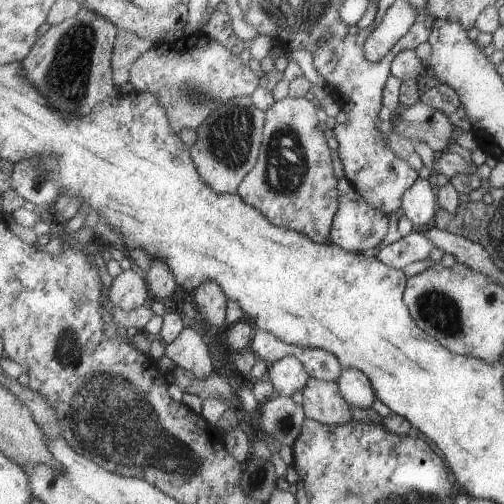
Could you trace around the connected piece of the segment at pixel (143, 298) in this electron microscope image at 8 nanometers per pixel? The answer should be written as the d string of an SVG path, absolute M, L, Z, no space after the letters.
M135 267L114 278L106 296L114 306L125 311L136 310L152 300L145 275Z

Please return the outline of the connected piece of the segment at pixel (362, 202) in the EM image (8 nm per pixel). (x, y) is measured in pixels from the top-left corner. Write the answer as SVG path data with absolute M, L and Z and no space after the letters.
M340 174L339 180L340 208L334 219L330 235L331 243L350 252L370 254L372 250L375 250L375 246L379 246L381 240L387 236L387 232L389 232L389 216L365 200L345 176Z

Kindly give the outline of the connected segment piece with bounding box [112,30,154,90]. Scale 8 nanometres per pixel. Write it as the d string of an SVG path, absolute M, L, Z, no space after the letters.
M122 30L119 32L112 59L114 82L119 90L130 83L131 66L139 59L139 56L148 52L153 46L153 43L145 41L133 32Z

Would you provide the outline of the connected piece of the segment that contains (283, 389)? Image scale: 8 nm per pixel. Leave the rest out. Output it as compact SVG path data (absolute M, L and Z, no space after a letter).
M290 355L275 362L269 368L269 381L275 394L290 397L295 392L303 391L310 383L310 374L299 358Z

